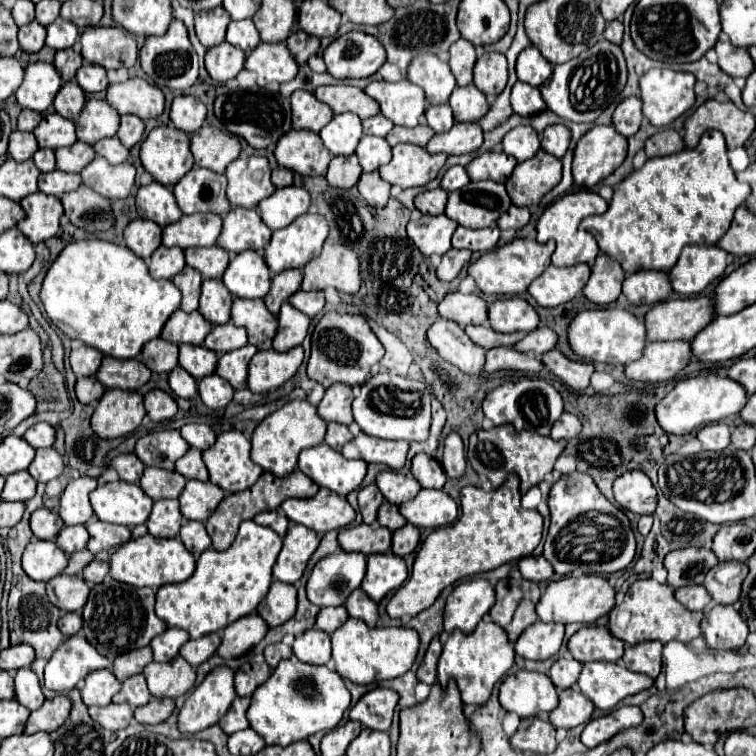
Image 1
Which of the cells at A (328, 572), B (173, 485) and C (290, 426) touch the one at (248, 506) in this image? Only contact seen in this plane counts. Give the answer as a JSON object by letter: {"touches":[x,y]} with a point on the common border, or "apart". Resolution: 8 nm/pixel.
{"A":"apart","B":"apart","C":{"touches":[279,476]}}

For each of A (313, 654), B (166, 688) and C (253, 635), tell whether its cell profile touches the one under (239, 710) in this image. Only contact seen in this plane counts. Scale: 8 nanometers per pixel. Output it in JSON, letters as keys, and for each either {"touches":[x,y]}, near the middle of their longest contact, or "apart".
{"A":"apart","B":"apart","C":"apart"}

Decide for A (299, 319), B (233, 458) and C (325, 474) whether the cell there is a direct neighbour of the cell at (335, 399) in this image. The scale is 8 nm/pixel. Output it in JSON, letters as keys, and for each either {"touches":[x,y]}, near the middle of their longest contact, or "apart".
{"A":"apart","B":"apart","C":"apart"}

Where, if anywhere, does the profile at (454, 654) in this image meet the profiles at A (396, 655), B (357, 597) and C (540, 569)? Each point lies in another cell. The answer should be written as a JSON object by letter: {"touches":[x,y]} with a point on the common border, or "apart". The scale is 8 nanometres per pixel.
{"A":"apart","B":"apart","C":"apart"}

